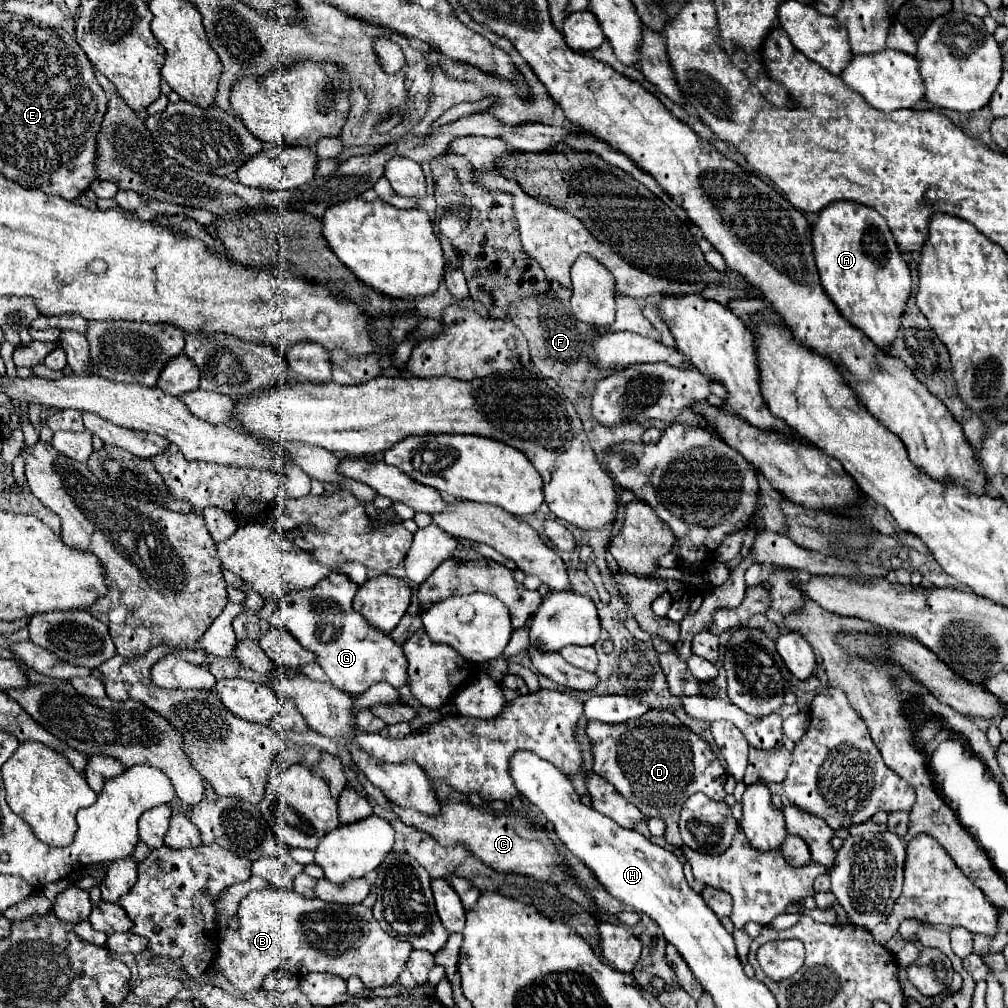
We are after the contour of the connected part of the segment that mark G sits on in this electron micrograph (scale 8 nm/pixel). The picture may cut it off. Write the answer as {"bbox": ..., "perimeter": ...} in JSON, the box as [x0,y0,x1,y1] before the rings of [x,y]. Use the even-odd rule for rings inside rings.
{"bbox":[256,572,406,694],"perimeter":[[[332,572],[316,588],[290,592],[284,600],[264,600],[264,606],[256,612],[272,626],[292,632],[292,636],[310,652],[316,654],[316,662],[324,668],[330,682],[350,694],[362,694],[376,682],[390,682],[394,688],[406,684],[406,658],[402,648],[386,634],[374,630],[352,608],[352,598],[358,592],[348,576]]]}

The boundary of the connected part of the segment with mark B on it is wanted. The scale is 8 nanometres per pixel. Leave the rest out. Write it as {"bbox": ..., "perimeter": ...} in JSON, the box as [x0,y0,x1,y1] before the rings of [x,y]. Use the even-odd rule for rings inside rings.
{"bbox":[218,886,412,992],"perimeter":[[[266,886],[262,890],[252,890],[248,896],[244,896],[236,916],[240,928],[236,932],[228,930],[228,934],[222,938],[218,964],[222,966],[222,974],[240,992],[260,990],[262,978],[266,978],[270,972],[278,968],[286,968],[294,976],[306,976],[310,972],[328,972],[344,980],[348,980],[350,976],[358,976],[368,988],[390,986],[406,970],[406,960],[412,954],[412,946],[406,940],[398,940],[384,932],[372,916],[372,910],[362,904],[328,904],[320,898],[304,898],[294,890],[278,890]]]}

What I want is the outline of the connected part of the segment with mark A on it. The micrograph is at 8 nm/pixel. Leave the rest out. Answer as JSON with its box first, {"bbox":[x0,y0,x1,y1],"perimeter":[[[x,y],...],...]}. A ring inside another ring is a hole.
{"bbox":[812,200,910,348],"perimeter":[[[838,200],[820,210],[818,220],[812,224],[812,248],[816,268],[822,280],[822,286],[830,300],[836,304],[838,312],[856,328],[860,328],[876,346],[888,348],[896,338],[900,328],[900,314],[904,312],[908,294],[910,294],[910,268],[904,256],[898,250],[898,244],[886,224],[886,220],[874,210],[858,202]]]}

